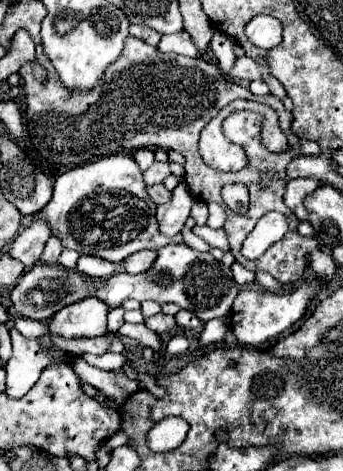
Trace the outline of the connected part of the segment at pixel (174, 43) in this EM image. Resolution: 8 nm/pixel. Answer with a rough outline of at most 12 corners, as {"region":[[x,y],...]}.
{"region":[[181,30],[163,36],[159,52],[197,58],[191,36]]}

